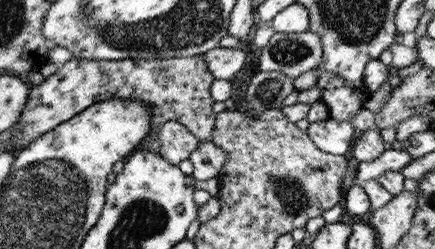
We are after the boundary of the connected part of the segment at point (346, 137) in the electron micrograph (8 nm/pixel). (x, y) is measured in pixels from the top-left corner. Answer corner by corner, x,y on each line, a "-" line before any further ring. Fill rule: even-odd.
328,116
323,121
311,122
305,133
322,152
350,158
356,135
354,126
349,121

